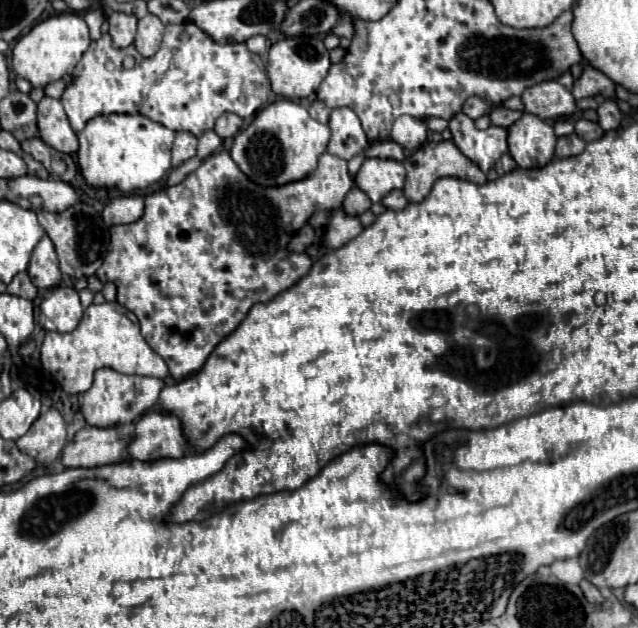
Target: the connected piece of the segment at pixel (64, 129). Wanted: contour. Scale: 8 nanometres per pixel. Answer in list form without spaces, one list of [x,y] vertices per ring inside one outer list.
[[[43,97],[39,101],[37,127],[39,127],[39,137],[43,139],[43,143],[49,143],[49,147],[61,153],[75,153],[79,149],[77,135],[71,129],[59,99]]]

